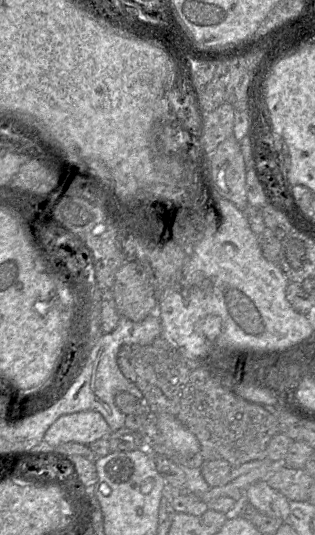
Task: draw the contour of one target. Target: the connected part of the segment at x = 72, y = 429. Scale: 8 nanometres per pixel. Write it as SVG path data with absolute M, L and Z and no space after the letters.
M80 411L60 416L46 431L43 445L58 446L76 442L83 445L108 438L111 429L97 411Z

